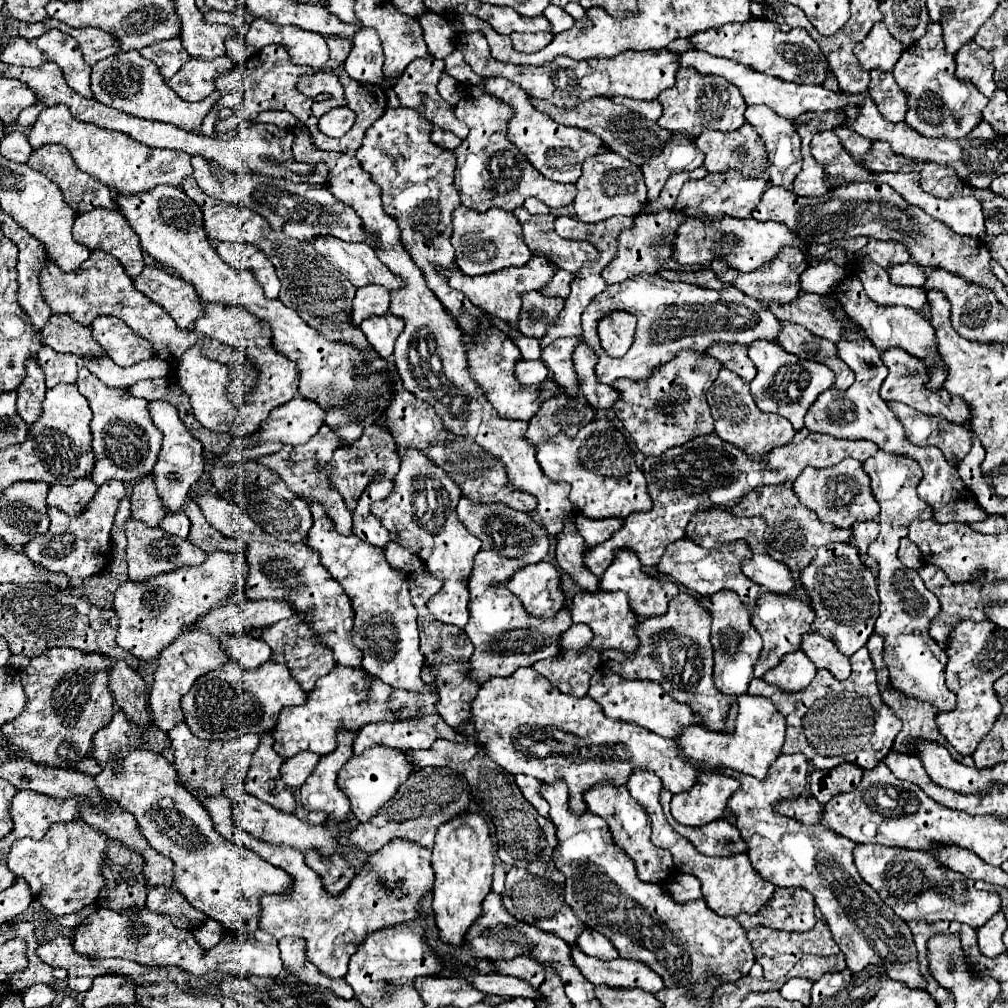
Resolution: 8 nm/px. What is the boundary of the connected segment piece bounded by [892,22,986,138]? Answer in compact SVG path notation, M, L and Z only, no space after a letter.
M930 22L926 36L922 36L918 44L912 44L902 52L892 70L908 100L904 122L926 138L964 138L976 124L982 122L986 96L974 84L958 80L954 70L954 58L944 52L942 28L934 22Z

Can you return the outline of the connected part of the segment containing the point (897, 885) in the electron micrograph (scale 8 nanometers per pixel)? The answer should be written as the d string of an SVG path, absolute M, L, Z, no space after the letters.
M860 844L854 850L854 862L862 878L878 892L882 902L890 906L904 922L914 920L932 924L938 920L956 920L960 924L980 928L1000 910L1000 896L996 892L976 890L970 878L940 866L928 852Z

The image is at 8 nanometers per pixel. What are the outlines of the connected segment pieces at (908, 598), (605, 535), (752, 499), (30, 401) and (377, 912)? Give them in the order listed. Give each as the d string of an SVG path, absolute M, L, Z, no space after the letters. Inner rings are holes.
M876 452L864 462L864 470L870 476L870 488L880 504L880 534L870 544L868 556L878 562L878 594L880 594L880 616L874 624L874 632L884 638L884 664L890 672L892 686L904 696L912 696L920 702L932 704L938 712L956 708L956 696L944 684L944 668L948 662L946 650L928 634L930 622L938 614L938 598L930 594L916 570L906 568L898 554L898 542L908 534L912 520L932 518L930 506L916 494L916 486L922 480L922 472L908 456Z
M576 516L576 528L580 532L580 536L586 542L586 548L594 548L606 540L612 538L612 534L622 526L624 522L614 520L614 518L606 518L606 520L592 520L586 516Z
M760 486L748 492L736 506L730 508L734 516L762 516L768 522L768 532L774 532L774 558L784 562L792 572L802 572L816 556L820 546L832 544L832 542L850 542L852 530L842 530L834 524L824 524L798 504L798 498L794 496L790 486Z
M28 360L26 372L28 374L26 374L24 382L16 390L18 392L18 412L20 412L22 420L28 426L32 426L42 414L42 402L44 402L46 386L44 386L42 370L38 368L36 360Z
M204 798L204 808L210 812L214 828L226 840L254 850L266 862L286 870L294 878L296 886L290 900L262 900L260 928L276 934L276 938L284 938L288 934L304 938L306 960L322 974L346 974L348 958L352 956L356 944L374 930L416 918L420 914L420 900L432 888L434 872L430 866L430 850L410 844L408 840L392 840L366 860L366 864L360 868L362 872L354 876L342 894L332 896L322 888L322 878L306 866L304 854L298 854L292 848L270 846L258 838L252 838L246 830L234 826L230 802L226 798ZM382 884L390 886L392 892L384 892Z

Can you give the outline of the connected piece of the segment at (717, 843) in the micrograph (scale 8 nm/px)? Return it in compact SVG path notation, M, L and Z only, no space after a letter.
M662 790L660 802L662 802L663 811L670 826L680 836L688 838L698 852L702 852L706 856L728 856L728 854L736 854L736 852L746 852L746 844L742 844L738 828L724 818L714 820L708 826L698 826L698 828L678 824L670 814L670 798L672 798L672 792Z

